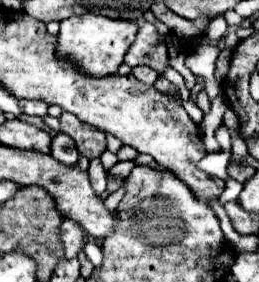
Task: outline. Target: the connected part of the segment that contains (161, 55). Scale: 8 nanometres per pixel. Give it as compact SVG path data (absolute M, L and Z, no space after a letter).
M145 21L139 31L137 37L133 41L133 45L129 47L127 55L125 55L125 63L129 67L135 65L147 65L151 69L155 69L157 73L165 73L167 65L169 65L169 53L167 53L167 43L165 39L157 33L155 25Z

